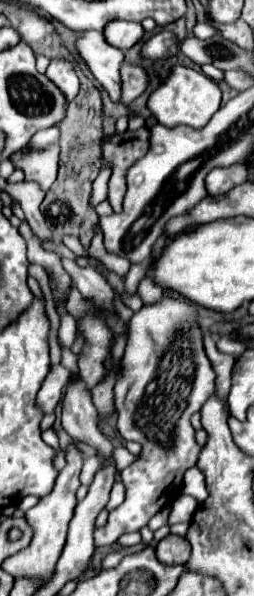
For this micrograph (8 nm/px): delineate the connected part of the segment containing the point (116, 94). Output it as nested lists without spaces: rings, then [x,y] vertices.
[[[82,32],[76,38],[76,50],[80,58],[90,68],[92,76],[98,80],[98,84],[108,92],[108,96],[118,102],[120,98],[120,64],[124,54],[110,46],[102,32]]]

